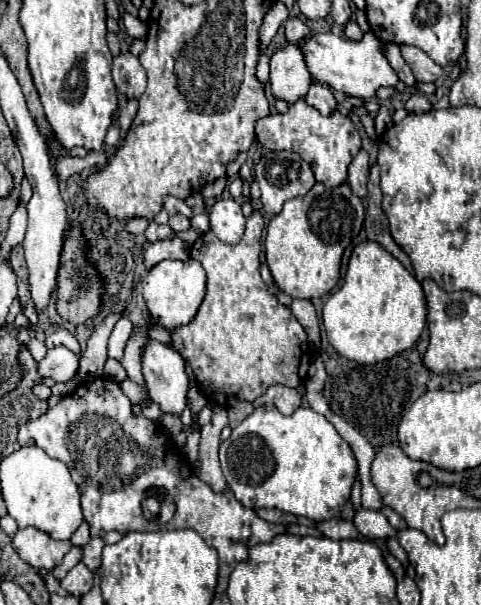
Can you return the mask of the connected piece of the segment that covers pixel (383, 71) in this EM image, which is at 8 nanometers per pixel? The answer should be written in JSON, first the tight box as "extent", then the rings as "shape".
{"extent":[301,32,399,100],"shape":[[[325,32],[325,34],[315,34],[315,36],[305,38],[301,42],[301,52],[305,56],[305,64],[315,82],[327,84],[329,88],[343,92],[347,96],[367,100],[367,98],[375,96],[375,92],[381,86],[397,86],[397,82],[399,82],[399,78],[393,72],[393,68],[389,66],[387,58],[381,54],[379,44],[381,42],[377,40],[377,36],[373,32],[367,32],[363,36],[363,40],[359,40],[359,42]]]}

